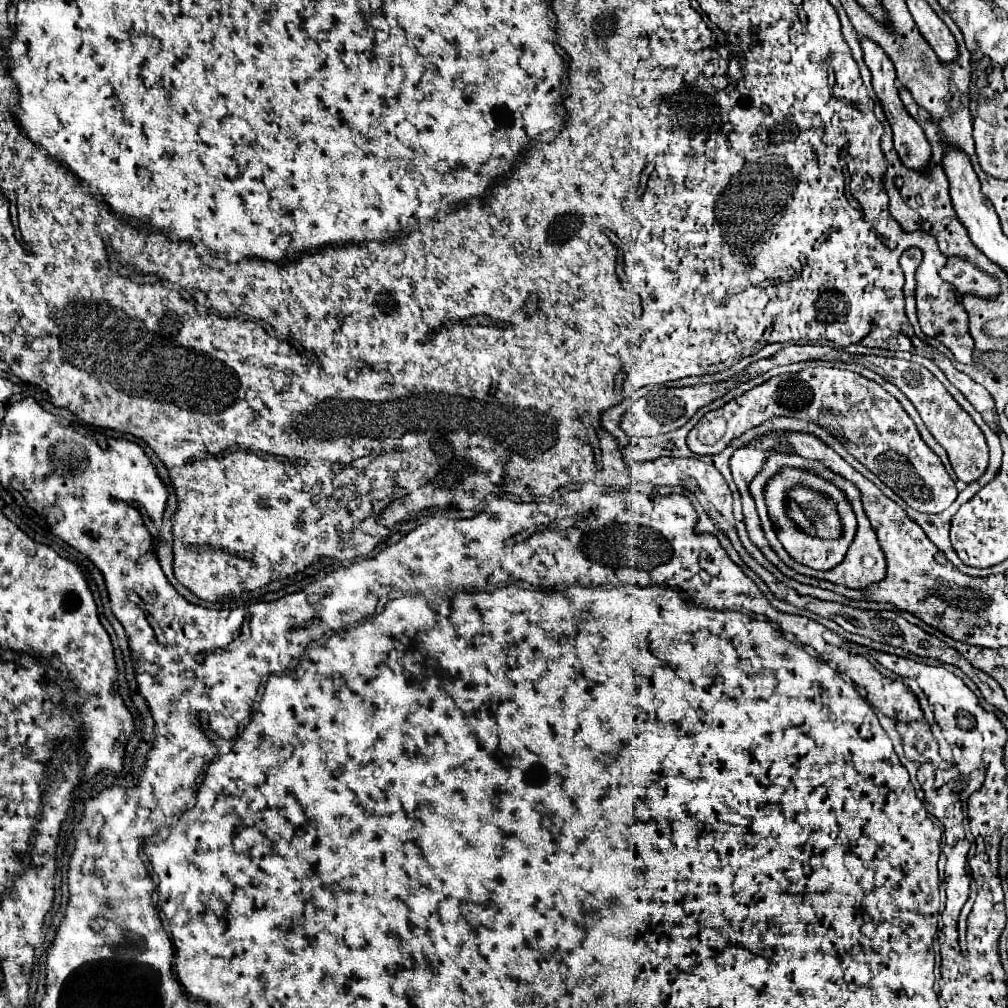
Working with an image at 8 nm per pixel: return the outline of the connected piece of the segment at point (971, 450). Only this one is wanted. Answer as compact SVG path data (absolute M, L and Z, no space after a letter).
M857 356L857 364L863 364L865 368L877 372L879 376L893 382L917 408L921 414L921 420L929 428L929 432L935 436L935 440L945 448L951 466L957 474L957 478L965 484L971 484L983 476L989 464L989 448L985 442L983 432L973 422L973 418L953 400L953 396L947 392L947 388L921 364L897 360L897 358L881 358L881 356Z

